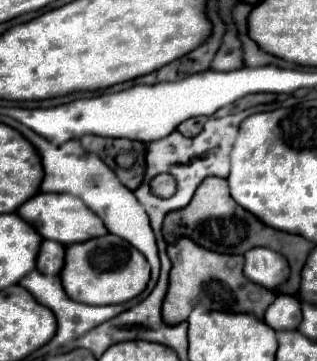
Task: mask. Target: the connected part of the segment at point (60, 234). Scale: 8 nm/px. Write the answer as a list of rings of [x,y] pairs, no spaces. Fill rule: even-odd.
[[[38,193],[36,197],[32,197],[32,201],[26,201],[16,213],[20,213],[24,221],[34,225],[34,229],[44,239],[52,239],[62,245],[84,243],[94,237],[104,237],[108,233],[102,219],[96,213],[92,213],[80,197],[74,197],[68,193]]]

